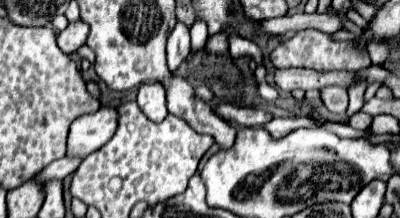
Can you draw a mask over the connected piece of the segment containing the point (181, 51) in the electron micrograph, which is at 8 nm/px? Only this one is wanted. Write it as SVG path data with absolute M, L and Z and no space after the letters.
M176 24L172 34L168 36L168 68L170 72L176 72L180 64L190 54L190 30L184 24Z

